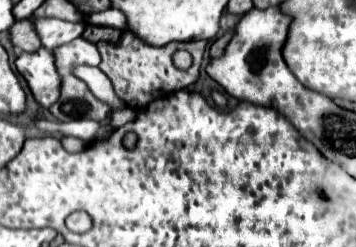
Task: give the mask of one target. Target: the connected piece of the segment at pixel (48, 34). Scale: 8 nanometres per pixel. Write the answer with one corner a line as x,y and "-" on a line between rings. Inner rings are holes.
40,18
36,20
36,32
40,34
40,40
44,48
54,50
62,44
70,44
72,40
80,38
86,30
86,22
66,22
56,18

